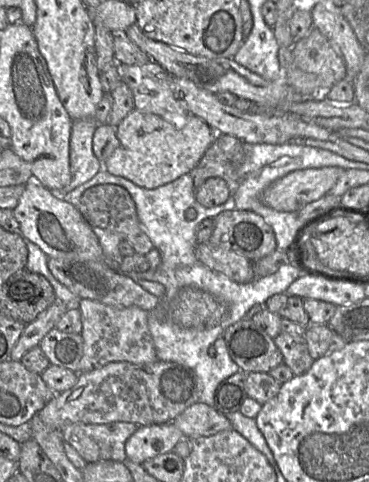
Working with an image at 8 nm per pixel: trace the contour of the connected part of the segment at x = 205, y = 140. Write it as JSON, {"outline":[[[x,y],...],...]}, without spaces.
{"outline":[[[134,108],[116,127],[118,147],[104,162],[104,169],[145,189],[156,189],[190,173],[218,134],[201,118],[187,114],[181,121],[169,121],[159,115]]]}

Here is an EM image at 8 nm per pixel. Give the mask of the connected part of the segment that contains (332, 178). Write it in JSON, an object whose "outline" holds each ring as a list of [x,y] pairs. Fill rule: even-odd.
{"outline":[[[328,166],[290,172],[271,183],[263,191],[261,201],[276,211],[297,213],[326,195],[344,170]]]}

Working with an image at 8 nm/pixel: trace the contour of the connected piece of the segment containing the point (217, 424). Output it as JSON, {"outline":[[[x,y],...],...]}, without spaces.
{"outline":[[[201,402],[186,408],[174,419],[173,424],[183,432],[185,439],[210,437],[221,431],[232,430],[226,415]]]}

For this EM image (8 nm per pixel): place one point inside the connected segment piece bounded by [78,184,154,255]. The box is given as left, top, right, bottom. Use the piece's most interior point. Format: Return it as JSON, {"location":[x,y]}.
{"location":[110,207]}

